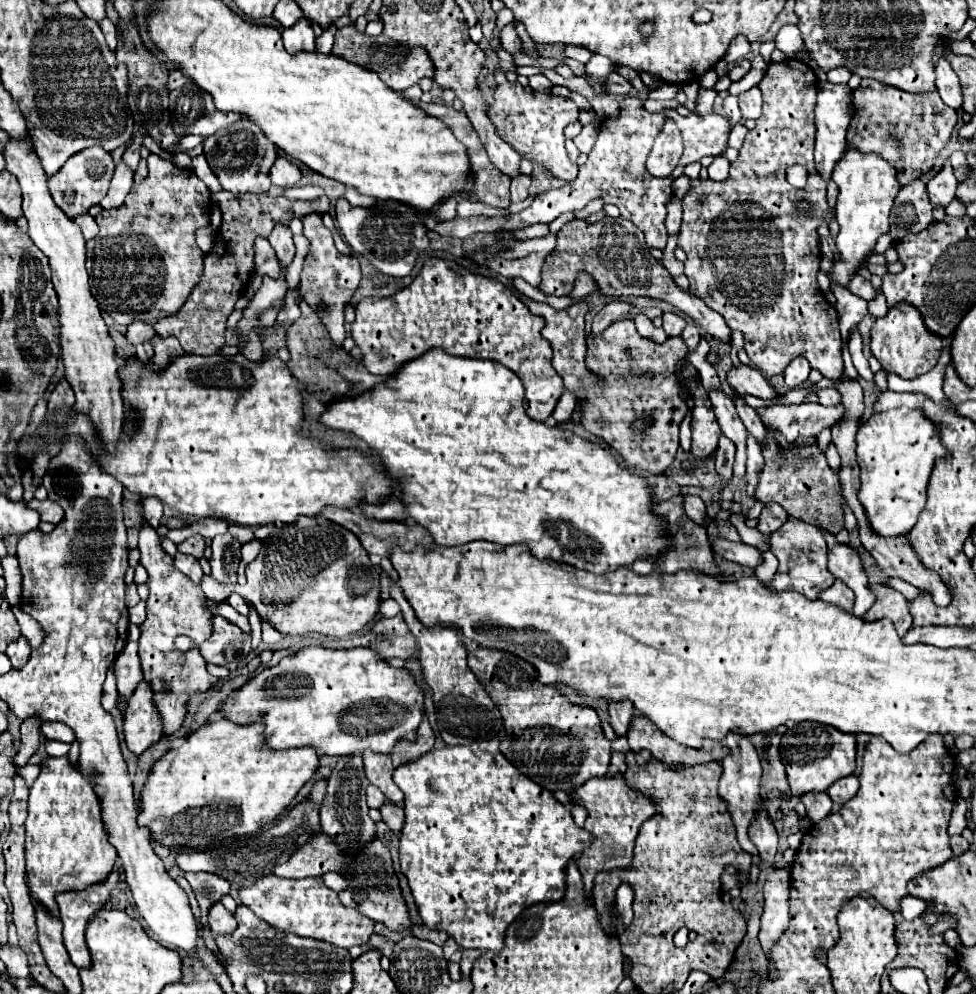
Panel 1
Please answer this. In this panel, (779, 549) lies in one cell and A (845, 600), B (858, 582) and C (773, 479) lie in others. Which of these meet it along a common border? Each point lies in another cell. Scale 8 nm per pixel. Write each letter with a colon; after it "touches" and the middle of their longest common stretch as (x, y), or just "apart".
A: touches (826, 588)
B: touches (827, 555)
C: touches (806, 521)

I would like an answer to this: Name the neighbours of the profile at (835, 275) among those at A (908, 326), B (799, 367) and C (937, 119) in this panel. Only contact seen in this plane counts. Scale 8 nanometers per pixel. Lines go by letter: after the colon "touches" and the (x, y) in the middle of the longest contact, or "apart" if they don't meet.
A: apart
B: apart
C: touches (882, 158)

